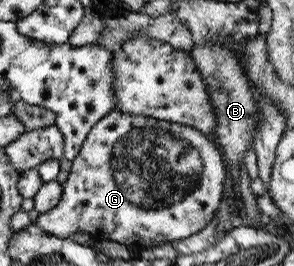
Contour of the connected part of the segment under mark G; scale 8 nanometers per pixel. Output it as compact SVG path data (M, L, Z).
M113 109L111 113L101 117L91 127L83 143L80 145L77 155L70 161L70 170L66 180L62 183L62 192L57 205L45 213L38 214L34 223L41 231L54 235L57 238L70 238L71 233L75 233L75 231L86 231L91 237L99 237L99 240L109 239L116 241L121 245L127 245L136 250L153 247L164 241L185 239L201 231L213 219L214 213L221 210L219 208L219 201L221 201L221 195L223 195L224 165L223 154L212 137L199 133L194 128L181 123L165 122L141 115L125 114Z

